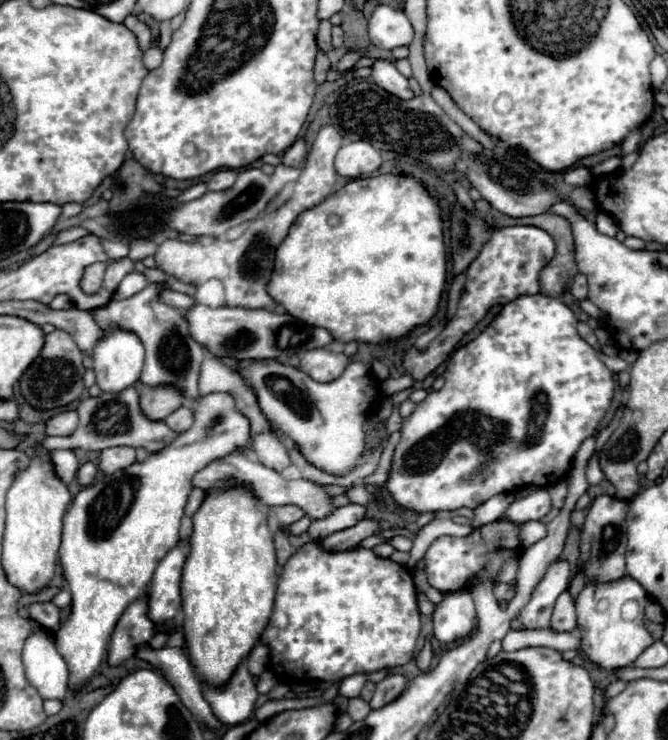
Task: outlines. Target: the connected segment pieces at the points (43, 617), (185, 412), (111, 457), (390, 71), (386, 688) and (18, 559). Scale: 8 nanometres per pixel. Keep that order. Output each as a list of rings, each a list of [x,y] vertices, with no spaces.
[[[31,603],[29,605],[29,613],[31,617],[45,627],[49,633],[57,633],[57,629],[61,627],[61,617],[59,617],[59,609],[53,603]]]
[[[179,407],[175,413],[171,413],[165,423],[175,431],[175,433],[183,433],[193,425],[193,411],[189,407]]]
[[[109,447],[109,449],[103,449],[99,455],[99,467],[105,475],[113,475],[115,471],[127,469],[133,463],[135,463],[133,447]]]
[[[375,59],[375,63],[371,65],[371,77],[379,87],[401,99],[413,97],[413,91],[409,91],[409,81],[397,71],[393,61]]]
[[[387,675],[383,681],[377,683],[377,689],[371,699],[371,709],[379,709],[391,701],[395,701],[407,687],[407,677],[403,675]]]
[[[47,455],[31,459],[29,469],[21,473],[7,493],[7,519],[3,533],[3,571],[7,581],[23,595],[37,593],[49,585],[55,573],[57,551],[61,543],[61,525],[71,495],[63,481],[57,481]]]

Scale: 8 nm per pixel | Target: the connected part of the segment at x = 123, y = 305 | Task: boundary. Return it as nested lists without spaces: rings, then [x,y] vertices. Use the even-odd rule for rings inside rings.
[[[149,283],[141,293],[123,299],[123,301],[109,301],[107,305],[91,311],[95,323],[101,329],[109,327],[121,327],[125,331],[131,331],[139,337],[139,341],[145,347],[145,367],[141,373],[141,383],[147,387],[161,387],[161,385],[171,385],[179,389],[185,397],[199,397],[197,391],[197,377],[199,377],[199,367],[205,357],[205,349],[197,345],[189,337],[185,319],[181,317],[181,309],[173,309],[161,301],[157,301],[157,293],[163,289],[163,285]]]

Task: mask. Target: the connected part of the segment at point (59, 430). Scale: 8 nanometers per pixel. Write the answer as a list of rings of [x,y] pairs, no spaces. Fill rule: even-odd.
[[[65,411],[47,421],[47,435],[71,435],[77,429],[77,413]]]

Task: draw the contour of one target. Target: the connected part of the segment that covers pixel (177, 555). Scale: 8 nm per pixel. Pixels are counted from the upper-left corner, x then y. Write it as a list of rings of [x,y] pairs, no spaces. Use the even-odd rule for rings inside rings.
[[[173,547],[153,573],[147,587],[147,617],[153,623],[175,619],[181,611],[181,571],[185,557],[185,549]]]

